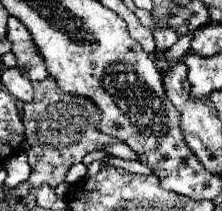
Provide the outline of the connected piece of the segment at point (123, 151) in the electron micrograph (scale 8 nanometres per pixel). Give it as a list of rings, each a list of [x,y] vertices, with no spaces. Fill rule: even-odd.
[[[117,142],[115,145],[107,146],[103,149],[107,154],[127,159],[127,160],[135,160],[139,161],[139,157],[136,152],[134,152],[128,145]]]

